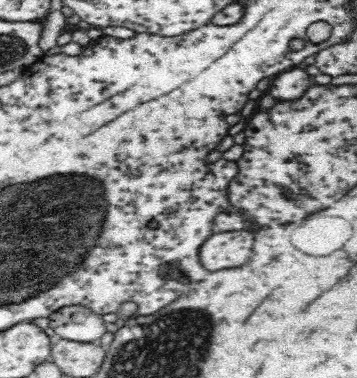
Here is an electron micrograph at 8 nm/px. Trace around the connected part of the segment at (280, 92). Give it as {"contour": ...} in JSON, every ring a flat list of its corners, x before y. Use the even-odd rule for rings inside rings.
{"contour":[[295,67,276,75,269,86,269,95,276,100,296,100,313,85,313,76,307,71]]}

